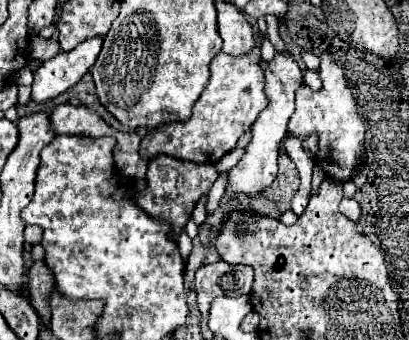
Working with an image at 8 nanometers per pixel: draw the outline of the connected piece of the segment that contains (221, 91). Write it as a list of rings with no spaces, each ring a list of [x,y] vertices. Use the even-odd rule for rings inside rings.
[[[258,50],[238,58],[220,52],[210,64],[210,72],[210,82],[194,104],[192,118],[182,124],[178,122],[156,128],[148,136],[144,136],[140,144],[142,158],[150,162],[158,154],[166,154],[196,164],[216,164],[224,154],[236,148],[236,142],[244,134],[244,130],[248,130],[256,122],[258,114],[268,106],[268,98],[264,92],[264,74],[258,66]]]

